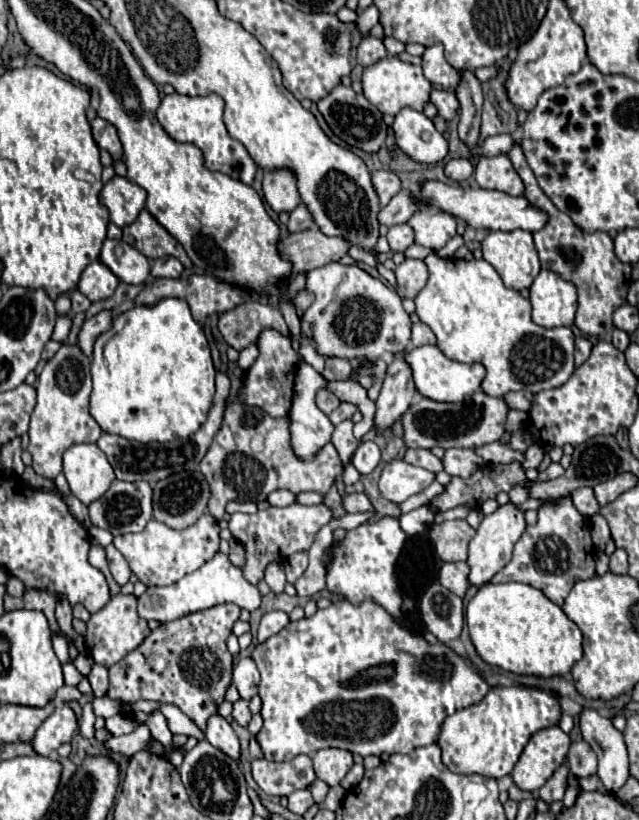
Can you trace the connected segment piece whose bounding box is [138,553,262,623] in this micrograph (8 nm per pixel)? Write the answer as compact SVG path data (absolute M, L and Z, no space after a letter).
M216 553L208 563L204 563L194 573L182 577L178 583L166 585L166 587L148 587L146 593L138 597L138 615L146 621L156 619L164 623L164 621L174 621L178 617L194 613L194 611L210 609L220 603L236 603L240 609L254 611L260 607L260 601L262 601L262 595L258 593L258 589L242 577L242 571L228 561L228 555Z

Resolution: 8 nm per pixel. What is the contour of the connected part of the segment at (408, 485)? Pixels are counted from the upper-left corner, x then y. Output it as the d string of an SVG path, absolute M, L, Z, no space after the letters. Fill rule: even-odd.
M392 459L382 471L378 487L384 499L402 503L408 497L426 489L432 481L434 481L434 473L422 467L410 465L404 459Z

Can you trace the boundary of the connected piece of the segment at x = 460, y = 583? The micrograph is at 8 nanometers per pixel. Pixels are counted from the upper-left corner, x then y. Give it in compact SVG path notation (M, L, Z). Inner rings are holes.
M458 561L458 563L442 563L438 581L450 589L452 593L456 593L458 597L464 597L466 589L468 589L468 565Z

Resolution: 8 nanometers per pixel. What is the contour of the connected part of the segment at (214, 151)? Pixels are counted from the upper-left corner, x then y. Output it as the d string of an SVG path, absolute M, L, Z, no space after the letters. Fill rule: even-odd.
M178 93L166 95L156 111L156 117L160 125L166 129L166 133L182 143L192 143L204 153L206 167L210 171L220 171L224 175L230 175L232 179L238 179L246 185L254 181L256 175L256 163L248 155L242 143L232 139L224 125L224 99L218 95L208 97L184 97Z

